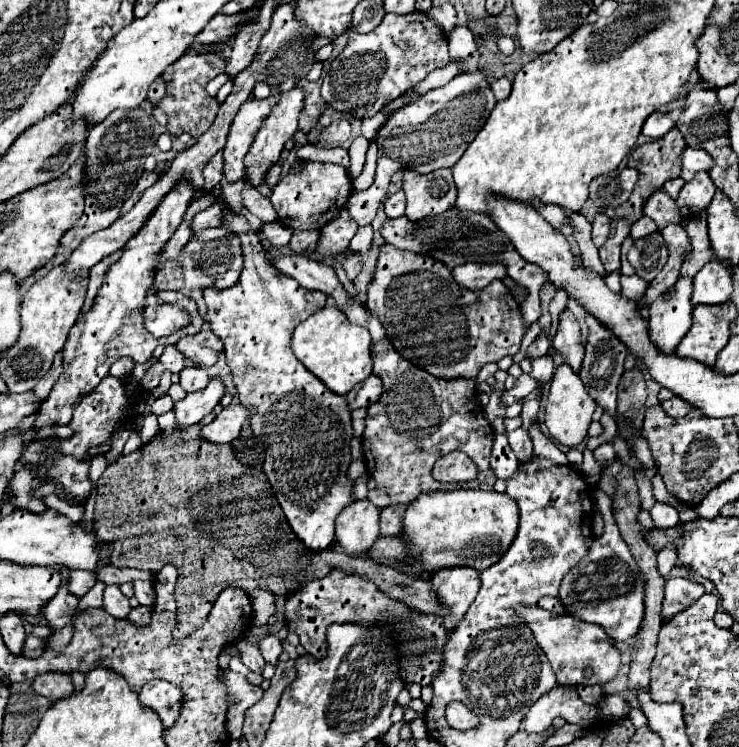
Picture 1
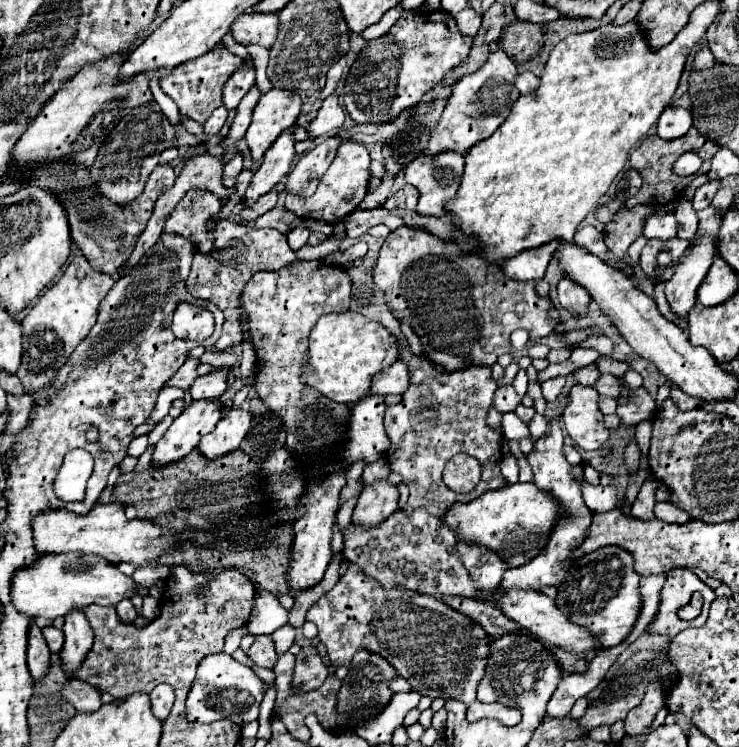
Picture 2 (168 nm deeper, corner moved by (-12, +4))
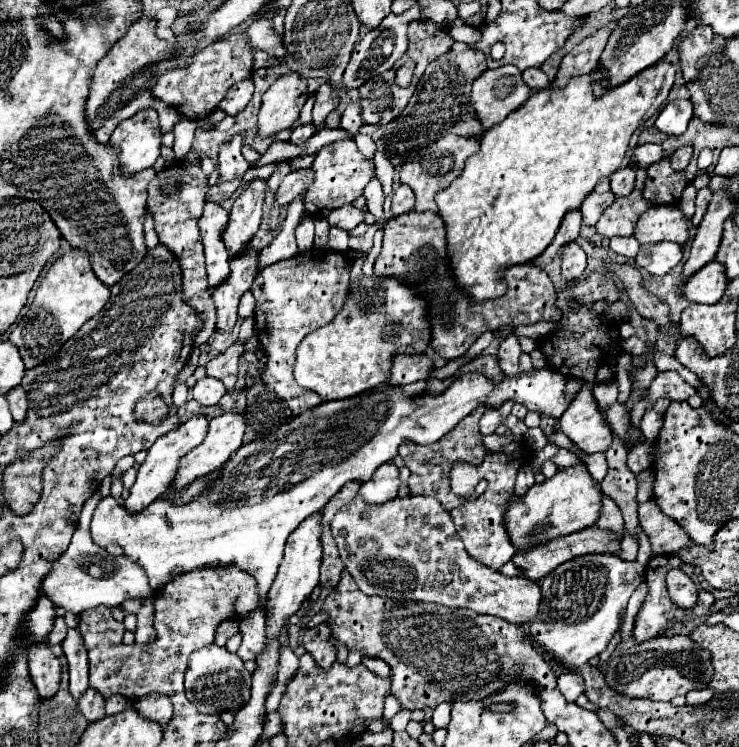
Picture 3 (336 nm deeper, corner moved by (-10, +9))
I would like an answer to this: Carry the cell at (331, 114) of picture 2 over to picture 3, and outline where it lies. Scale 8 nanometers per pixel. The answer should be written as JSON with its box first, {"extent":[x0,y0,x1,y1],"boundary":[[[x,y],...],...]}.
{"extent":[342,3,422,89],"boundary":[[[416,3],[414,7],[410,7],[406,13],[402,15],[394,15],[390,13],[388,17],[384,17],[384,21],[376,27],[376,29],[370,29],[360,41],[358,45],[354,47],[354,53],[350,57],[350,63],[342,75],[342,83],[346,89],[352,89],[356,85],[362,85],[364,81],[388,71],[390,67],[396,65],[396,61],[400,61],[408,49],[408,39],[406,39],[406,27],[410,21],[414,19],[420,19],[422,15],[422,7]]]}

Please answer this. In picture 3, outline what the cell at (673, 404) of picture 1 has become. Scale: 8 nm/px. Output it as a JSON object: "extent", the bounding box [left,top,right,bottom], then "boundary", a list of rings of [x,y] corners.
{"extent":[648,371,696,401],"boundary":[[[676,371],[658,373],[648,389],[648,395],[654,401],[660,397],[668,397],[670,401],[686,401],[694,393],[696,393],[696,389],[692,385],[688,385]]]}

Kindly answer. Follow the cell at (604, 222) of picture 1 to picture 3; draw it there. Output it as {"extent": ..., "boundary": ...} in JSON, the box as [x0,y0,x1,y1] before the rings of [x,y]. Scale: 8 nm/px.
{"extent":[580,179,614,225],"boundary":[[[608,179],[600,181],[596,185],[596,189],[586,197],[586,201],[582,203],[580,207],[580,213],[582,213],[582,221],[584,225],[596,225],[596,221],[600,219],[600,215],[604,213],[606,207],[610,207],[614,203],[614,193],[610,191],[610,183]]]}

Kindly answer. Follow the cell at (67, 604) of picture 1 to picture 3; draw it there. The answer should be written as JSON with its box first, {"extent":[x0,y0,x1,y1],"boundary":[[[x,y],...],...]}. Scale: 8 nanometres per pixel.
{"extent":[62,627,88,699],"boundary":[[[78,627],[68,629],[62,649],[70,667],[70,693],[78,699],[88,687],[88,653],[82,645],[82,635],[78,633]]]}

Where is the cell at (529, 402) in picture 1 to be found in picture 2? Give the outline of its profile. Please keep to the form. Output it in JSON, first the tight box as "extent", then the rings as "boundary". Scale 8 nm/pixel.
{"extent":[542,376,566,402],"boundary":[[[558,376],[558,378],[542,382],[542,394],[544,394],[546,402],[554,402],[560,396],[564,384],[566,384],[566,376]]]}

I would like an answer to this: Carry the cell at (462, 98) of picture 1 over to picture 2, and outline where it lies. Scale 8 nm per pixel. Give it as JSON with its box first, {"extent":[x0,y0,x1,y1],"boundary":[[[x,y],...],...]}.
{"extent":[428,50,520,154],"boundary":[[[494,50],[488,62],[478,72],[464,76],[454,86],[448,106],[444,108],[440,122],[430,134],[428,152],[438,154],[444,150],[454,150],[466,154],[474,144],[480,142],[480,138],[488,138],[506,120],[512,104],[520,96],[520,92],[516,92],[514,86],[516,74],[518,74],[516,64],[502,50]]]}

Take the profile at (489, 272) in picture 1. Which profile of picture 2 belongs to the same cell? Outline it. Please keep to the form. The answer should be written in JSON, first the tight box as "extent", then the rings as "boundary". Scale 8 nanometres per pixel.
{"extent":[500,238,560,280],"boundary":[[[556,238],[548,246],[540,246],[538,250],[526,250],[526,252],[506,260],[504,264],[500,264],[500,268],[504,268],[506,276],[516,278],[516,280],[540,280],[540,278],[544,278],[544,272],[550,264],[558,244],[560,244],[560,238]]]}

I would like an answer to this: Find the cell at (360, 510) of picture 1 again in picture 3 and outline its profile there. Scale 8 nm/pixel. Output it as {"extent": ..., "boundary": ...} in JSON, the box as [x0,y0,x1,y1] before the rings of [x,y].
{"extent":[360,463,400,505],"boundary":[[[384,463],[374,471],[370,481],[362,483],[360,495],[366,503],[380,505],[380,503],[386,503],[386,501],[396,497],[398,485],[400,485],[398,469],[392,463]]]}

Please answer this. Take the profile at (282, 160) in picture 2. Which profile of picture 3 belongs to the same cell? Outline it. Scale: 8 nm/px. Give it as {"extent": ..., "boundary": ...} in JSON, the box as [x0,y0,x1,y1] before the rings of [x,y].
{"extent":[222,179,266,255],"boundary":[[[252,179],[248,183],[248,187],[240,193],[240,197],[234,201],[228,227],[222,235],[230,255],[242,253],[242,249],[248,247],[250,239],[258,231],[258,225],[262,219],[264,191],[266,191],[266,181],[264,179]]]}

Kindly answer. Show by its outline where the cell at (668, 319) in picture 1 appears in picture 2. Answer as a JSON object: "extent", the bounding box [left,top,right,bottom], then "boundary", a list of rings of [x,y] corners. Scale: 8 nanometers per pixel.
{"extent":[664,234,718,318],"boundary":[[[708,234],[692,242],[690,248],[680,256],[674,276],[666,282],[664,294],[680,318],[688,318],[688,312],[696,304],[696,290],[714,262],[716,242],[718,240]]]}

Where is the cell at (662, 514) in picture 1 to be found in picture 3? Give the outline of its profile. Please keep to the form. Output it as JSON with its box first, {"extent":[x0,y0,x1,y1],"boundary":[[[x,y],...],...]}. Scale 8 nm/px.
{"extent":[640,501,688,553],"boundary":[[[648,501],[648,503],[640,503],[640,525],[646,531],[646,535],[650,537],[650,545],[654,553],[672,553],[678,551],[680,547],[688,545],[688,535],[682,531],[682,527],[672,519],[666,517],[656,501]]]}

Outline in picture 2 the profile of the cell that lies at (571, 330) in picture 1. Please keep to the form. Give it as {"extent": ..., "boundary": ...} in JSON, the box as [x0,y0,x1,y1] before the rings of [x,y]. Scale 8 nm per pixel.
{"extent":[558,274,590,318],"boundary":[[[564,274],[560,284],[558,284],[558,302],[566,310],[574,312],[578,318],[584,318],[588,302],[590,302],[590,296],[588,296],[586,288],[582,288],[578,282],[574,282],[572,278],[568,278]]]}

